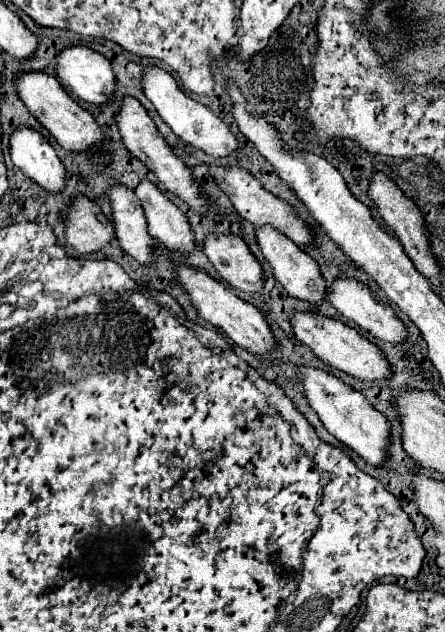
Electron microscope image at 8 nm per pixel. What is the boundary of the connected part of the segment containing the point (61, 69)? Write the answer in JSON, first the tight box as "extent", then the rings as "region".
{"extent":[55,47,115,103],"region":[[[65,47],[57,51],[55,77],[73,95],[89,103],[109,101],[115,89],[111,63],[87,47]]]}

